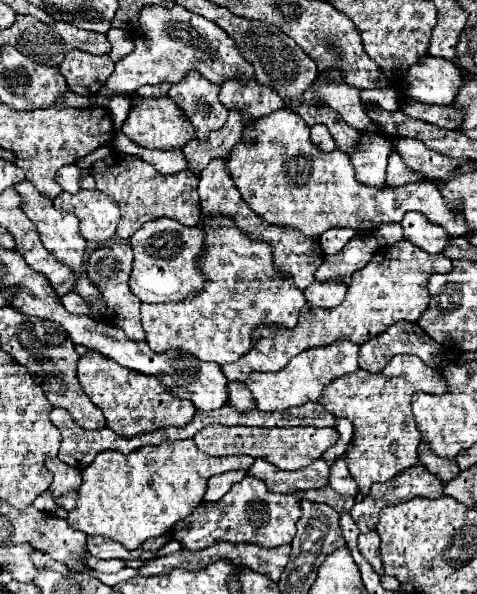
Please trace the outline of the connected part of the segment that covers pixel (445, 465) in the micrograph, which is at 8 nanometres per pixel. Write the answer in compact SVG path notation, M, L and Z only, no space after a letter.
M420 441L418 457L428 467L428 471L432 471L442 481L452 479L460 471L460 467L456 465L454 459L436 459L436 455L432 455L432 451L428 451L428 447L424 447L424 441Z

